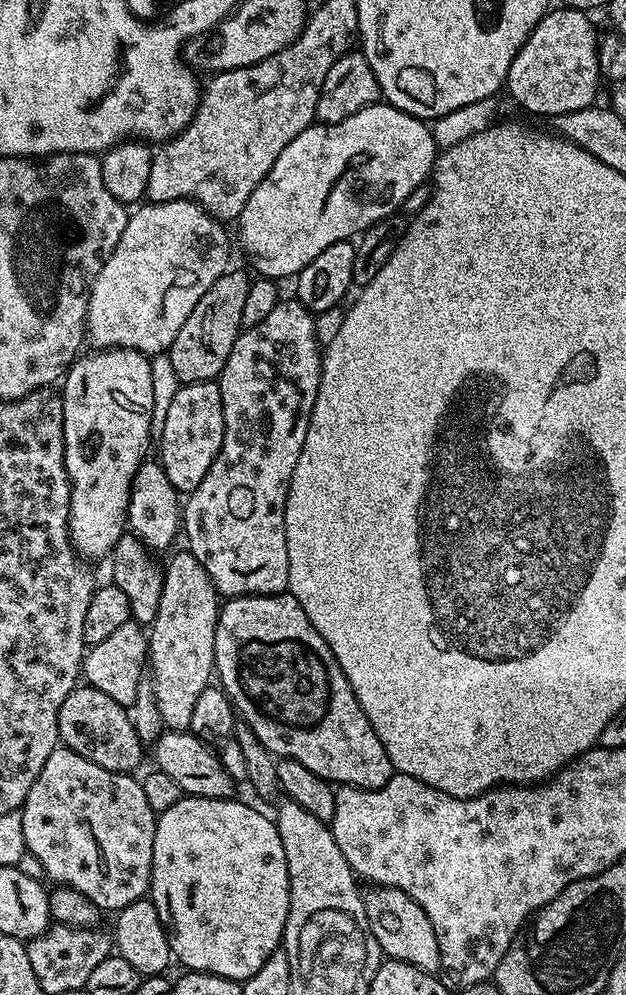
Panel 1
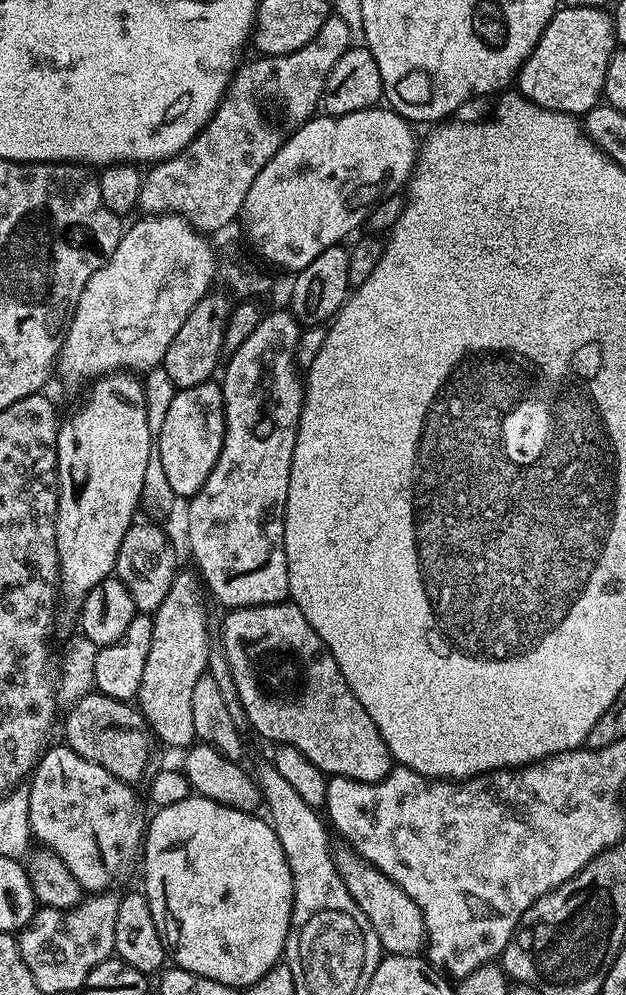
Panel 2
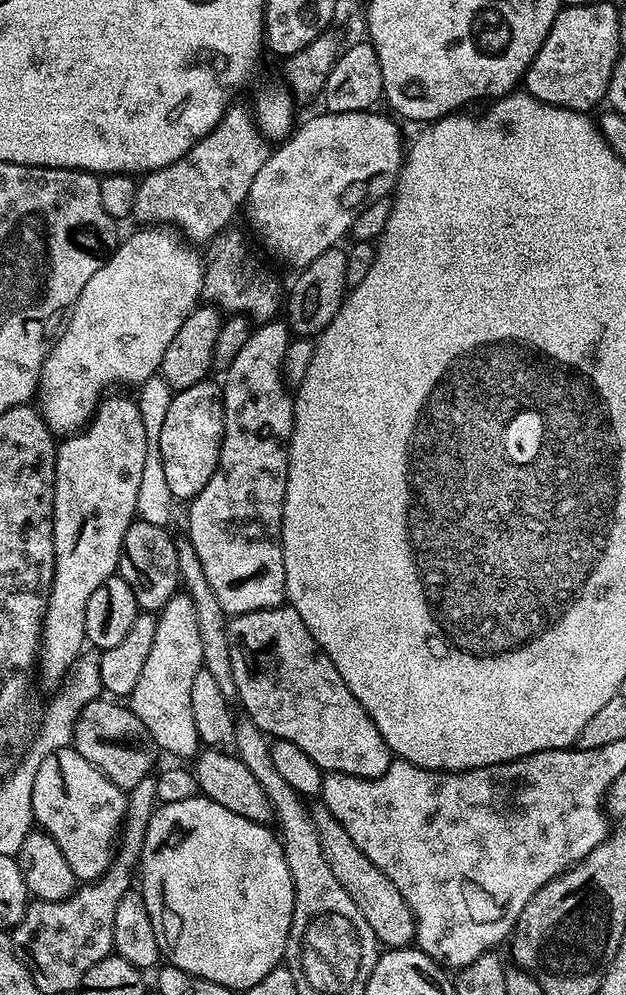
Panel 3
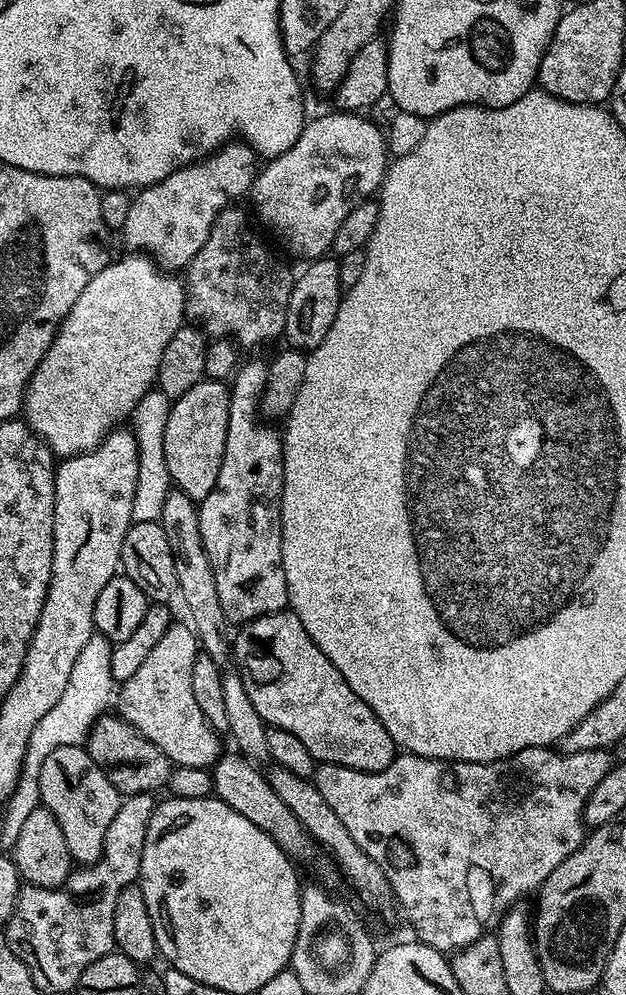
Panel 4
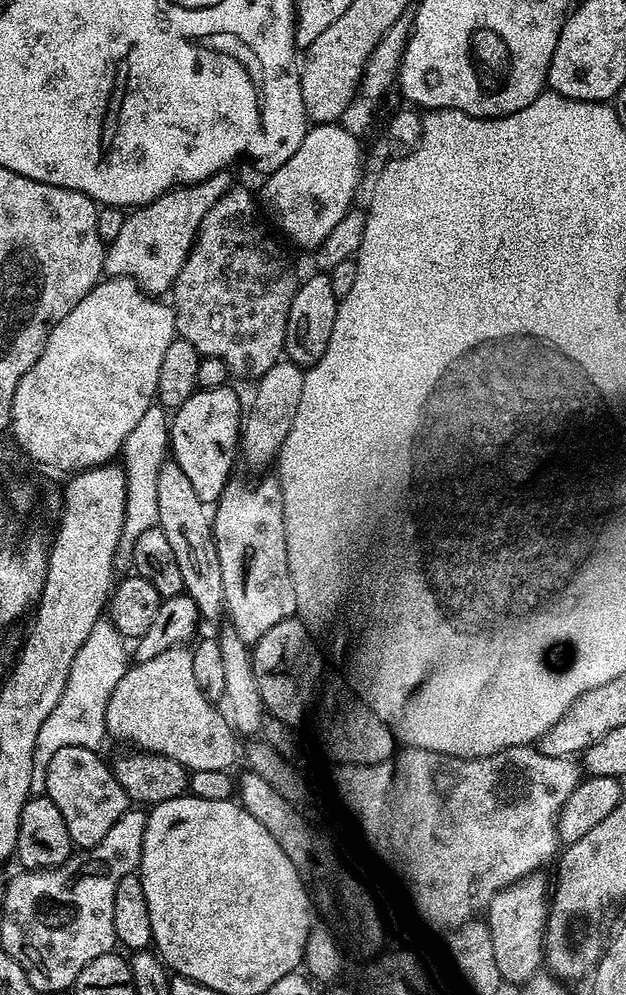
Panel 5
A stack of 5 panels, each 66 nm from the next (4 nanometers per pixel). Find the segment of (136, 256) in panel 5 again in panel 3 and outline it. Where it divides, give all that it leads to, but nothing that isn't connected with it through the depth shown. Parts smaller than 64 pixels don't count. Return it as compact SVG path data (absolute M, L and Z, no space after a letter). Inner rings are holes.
M229 107L216 129L181 160L147 173L137 183L132 211L135 219L148 226L175 226L189 241L211 242L229 227L236 211L245 207L254 174L266 166L270 155L269 141L261 134L253 113L236 107Z

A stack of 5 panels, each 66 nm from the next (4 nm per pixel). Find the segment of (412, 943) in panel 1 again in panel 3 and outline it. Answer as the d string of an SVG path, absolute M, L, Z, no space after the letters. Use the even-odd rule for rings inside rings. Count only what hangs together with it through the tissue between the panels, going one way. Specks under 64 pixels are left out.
M313 803L310 811L320 835L322 852L334 878L338 878L342 890L354 898L354 906L358 906L358 910L362 910L362 918L370 922L370 930L374 930L377 941L385 949L409 947L416 939L416 918L406 898L402 898L402 890L398 890L398 886L394 886L394 882L390 882L390 878L386 878L386 874L382 874L382 870L378 870L378 866L374 866L374 862L370 862L362 850L358 850L358 846L354 846L354 838L346 834L346 826L342 826L342 822L330 814L326 805Z

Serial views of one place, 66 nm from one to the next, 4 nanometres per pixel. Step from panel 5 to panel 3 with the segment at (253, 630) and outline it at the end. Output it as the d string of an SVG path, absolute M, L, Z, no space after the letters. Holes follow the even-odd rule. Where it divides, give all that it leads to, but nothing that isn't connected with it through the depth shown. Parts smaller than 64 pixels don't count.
M277 318L261 323L253 327L248 334L248 341L238 350L238 358L230 362L230 366L223 373L222 391L224 394L224 437L220 447L218 466L206 482L206 486L187 505L188 508L188 532L186 538L194 546L194 554L198 554L198 562L202 562L202 570L206 570L206 582L210 582L210 590L218 598L218 606L222 606L225 616L231 618L241 616L247 612L257 612L267 608L278 608L286 600L286 566L282 554L282 542L280 531L282 530L282 518L284 517L284 499L286 498L286 478L288 477L288 443L292 437L292 419L294 418L294 396L289 385L285 381L284 359L287 357L287 348L290 343L290 329L283 319Z

